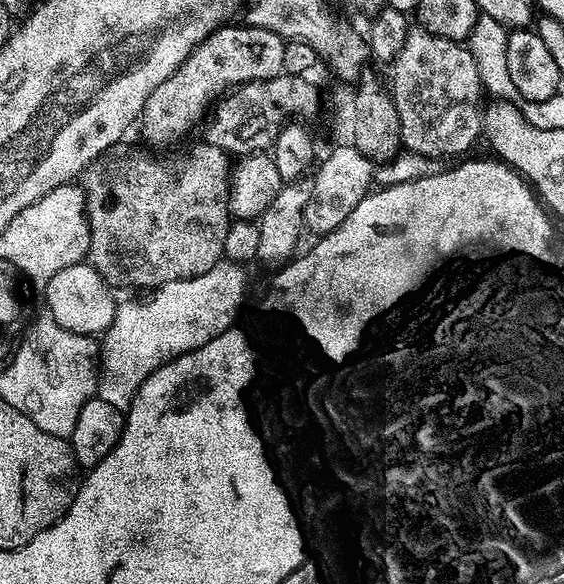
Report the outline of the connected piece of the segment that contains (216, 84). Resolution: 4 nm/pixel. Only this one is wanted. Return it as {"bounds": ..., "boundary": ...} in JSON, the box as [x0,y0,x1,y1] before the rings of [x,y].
{"bounds":[140,25,284,149],"boundary":[[[223,25],[217,31],[213,31],[203,43],[196,45],[196,49],[192,49],[192,53],[176,69],[176,73],[172,73],[172,77],[168,77],[168,81],[164,81],[164,85],[156,85],[156,89],[152,89],[152,97],[148,97],[140,116],[142,135],[147,139],[145,142],[151,148],[159,149],[158,147],[166,147],[169,143],[180,142],[185,137],[186,130],[193,123],[200,122],[199,124],[201,124],[215,100],[225,96],[231,89],[241,87],[244,83],[271,79],[283,74],[284,41],[280,36],[263,27],[234,26]]]}

